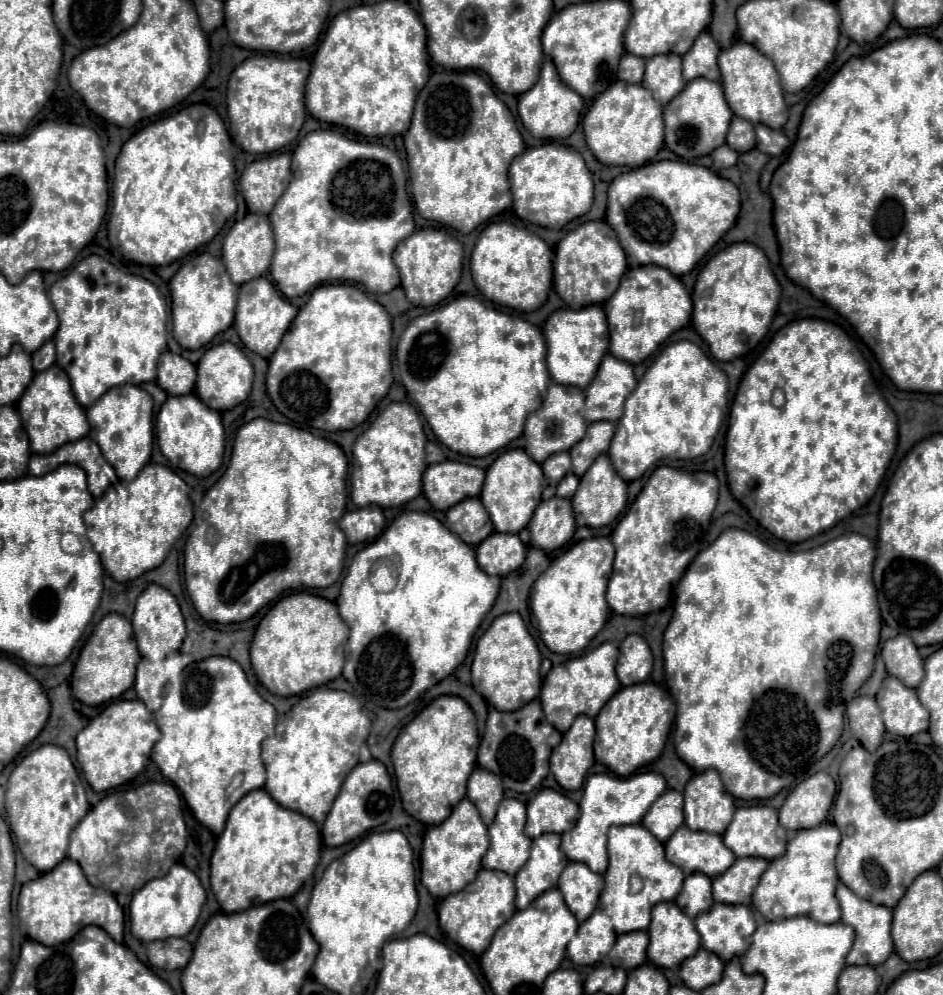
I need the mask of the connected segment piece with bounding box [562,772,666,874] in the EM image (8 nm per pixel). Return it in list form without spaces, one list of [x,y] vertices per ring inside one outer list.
[[[642,772],[628,778],[614,778],[608,774],[592,774],[586,780],[584,796],[580,800],[580,820],[570,832],[562,834],[562,852],[570,860],[584,862],[592,872],[604,874],[608,868],[607,832],[614,824],[638,824],[648,812],[650,804],[666,790],[666,780],[656,772]]]

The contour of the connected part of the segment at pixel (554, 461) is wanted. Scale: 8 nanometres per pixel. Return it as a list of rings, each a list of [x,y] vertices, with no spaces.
[[[558,452],[554,456],[548,456],[542,462],[542,470],[544,470],[546,482],[556,486],[570,470],[570,456],[568,456],[568,452]]]

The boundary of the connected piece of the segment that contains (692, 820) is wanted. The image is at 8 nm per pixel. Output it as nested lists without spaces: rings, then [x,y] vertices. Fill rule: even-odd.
[[[706,770],[698,772],[692,776],[692,780],[684,788],[684,822],[690,830],[702,830],[702,832],[712,832],[712,834],[722,834],[732,816],[734,816],[734,798],[726,792],[722,778],[716,770]]]

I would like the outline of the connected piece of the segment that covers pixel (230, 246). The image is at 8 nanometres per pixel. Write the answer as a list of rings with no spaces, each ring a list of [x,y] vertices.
[[[250,212],[228,230],[228,234],[224,238],[224,246],[222,246],[222,262],[226,264],[230,278],[238,286],[244,282],[250,282],[258,276],[264,276],[270,268],[272,254],[274,254],[274,234],[272,234],[268,216],[258,216],[258,214],[250,214]]]

